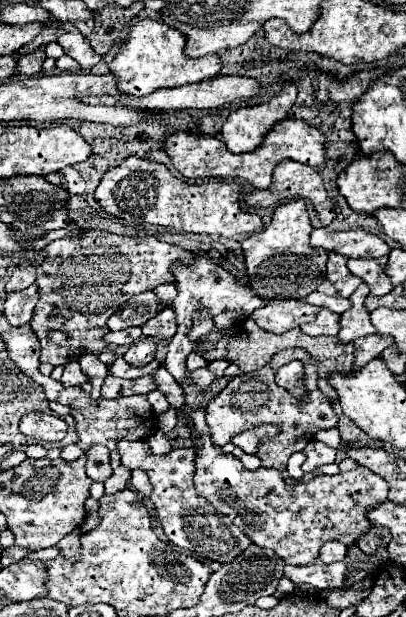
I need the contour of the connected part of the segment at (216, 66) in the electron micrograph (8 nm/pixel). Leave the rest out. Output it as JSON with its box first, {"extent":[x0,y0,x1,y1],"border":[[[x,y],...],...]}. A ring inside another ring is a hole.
{"extent":[110,21,222,97],"border":[[[140,21],[132,27],[128,41],[120,49],[120,53],[110,63],[110,71],[120,79],[120,91],[130,93],[134,97],[150,95],[154,89],[170,89],[186,83],[198,83],[214,79],[222,69],[222,59],[218,55],[204,55],[198,59],[184,55],[186,37],[178,33],[178,29],[170,29],[170,25],[160,21]]]}

